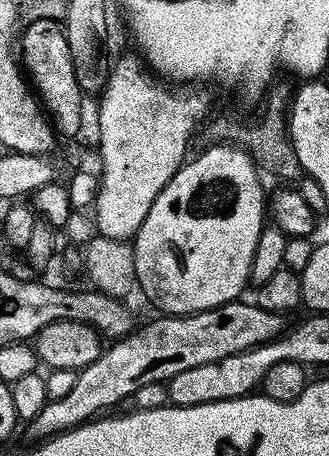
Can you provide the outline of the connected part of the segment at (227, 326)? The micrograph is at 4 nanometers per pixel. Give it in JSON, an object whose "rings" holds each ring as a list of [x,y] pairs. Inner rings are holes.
{"rings":[[[238,299],[228,301],[214,309],[202,313],[186,313],[184,315],[157,315],[154,321],[145,326],[134,328],[126,337],[116,338],[110,347],[102,348],[99,359],[87,367],[83,367],[75,379],[75,387],[70,393],[63,395],[63,399],[48,400],[34,418],[27,422],[27,429],[33,439],[48,439],[74,429],[76,425],[83,425],[86,421],[104,414],[116,401],[132,398],[139,387],[147,387],[147,383],[167,383],[179,371],[188,371],[191,367],[200,367],[202,363],[215,363],[215,359],[227,359],[227,355],[239,355],[239,351],[247,351],[259,347],[268,341],[280,337],[287,328],[286,318],[279,313],[263,311],[252,300]]]}

